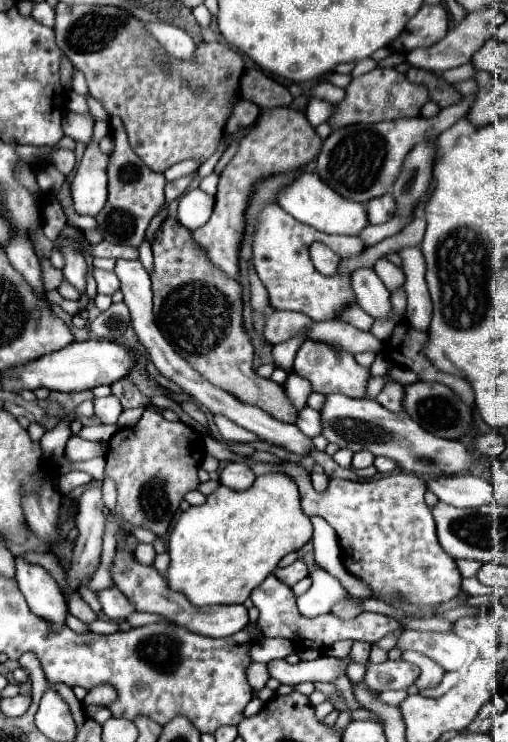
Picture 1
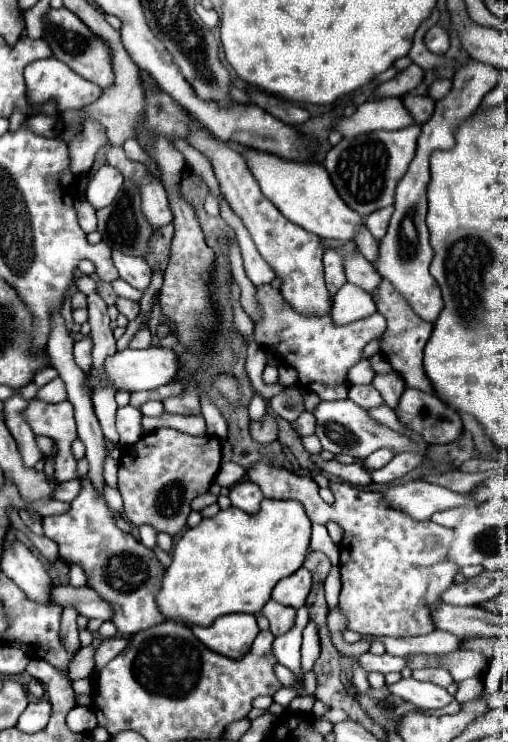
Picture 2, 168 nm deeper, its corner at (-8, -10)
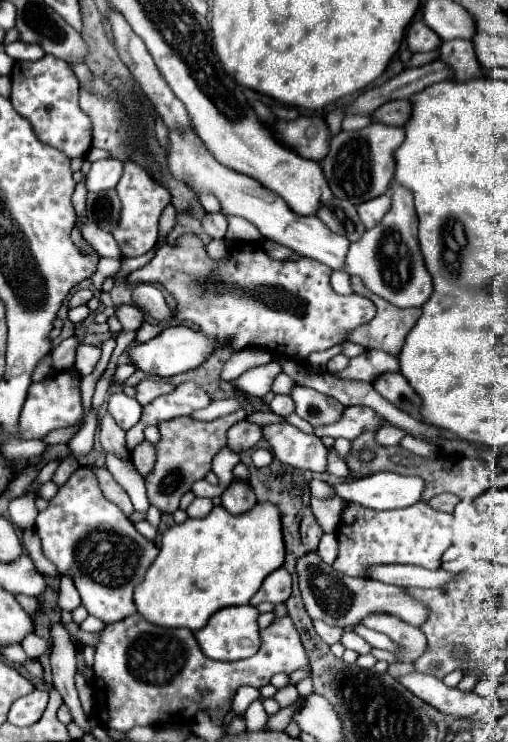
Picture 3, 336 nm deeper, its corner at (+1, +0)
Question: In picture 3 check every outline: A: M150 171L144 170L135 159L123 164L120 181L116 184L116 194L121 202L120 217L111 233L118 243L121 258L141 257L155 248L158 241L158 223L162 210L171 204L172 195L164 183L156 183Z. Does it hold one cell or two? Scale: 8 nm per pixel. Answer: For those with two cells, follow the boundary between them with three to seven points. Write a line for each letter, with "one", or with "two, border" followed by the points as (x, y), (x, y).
A: one

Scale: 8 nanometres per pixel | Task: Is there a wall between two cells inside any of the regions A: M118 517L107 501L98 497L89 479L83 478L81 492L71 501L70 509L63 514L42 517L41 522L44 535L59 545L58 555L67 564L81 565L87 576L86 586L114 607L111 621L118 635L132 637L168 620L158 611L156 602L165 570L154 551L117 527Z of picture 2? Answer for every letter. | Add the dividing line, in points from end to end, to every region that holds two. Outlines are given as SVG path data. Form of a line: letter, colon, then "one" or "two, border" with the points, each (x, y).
A: one

